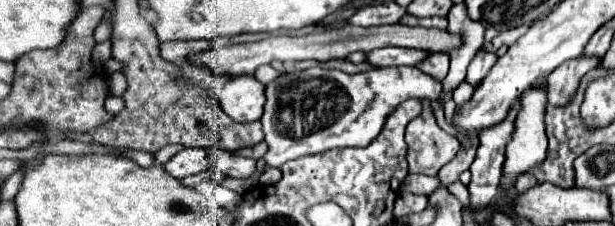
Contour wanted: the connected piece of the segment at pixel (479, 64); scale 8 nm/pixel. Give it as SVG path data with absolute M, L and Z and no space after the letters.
M478 51L476 57L474 57L472 63L470 63L470 69L468 69L466 81L476 89L476 87L482 83L482 79L486 77L486 73L490 73L490 67L494 65L494 61L496 61L496 55Z

